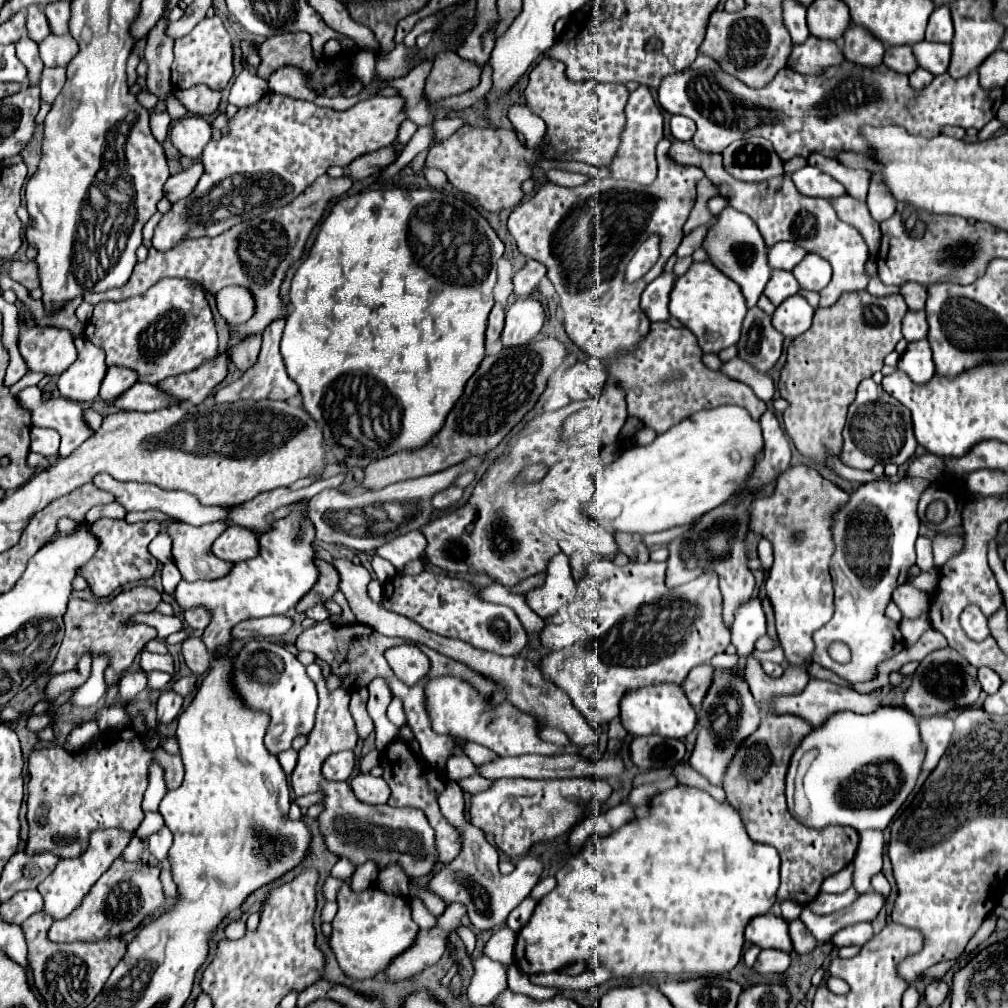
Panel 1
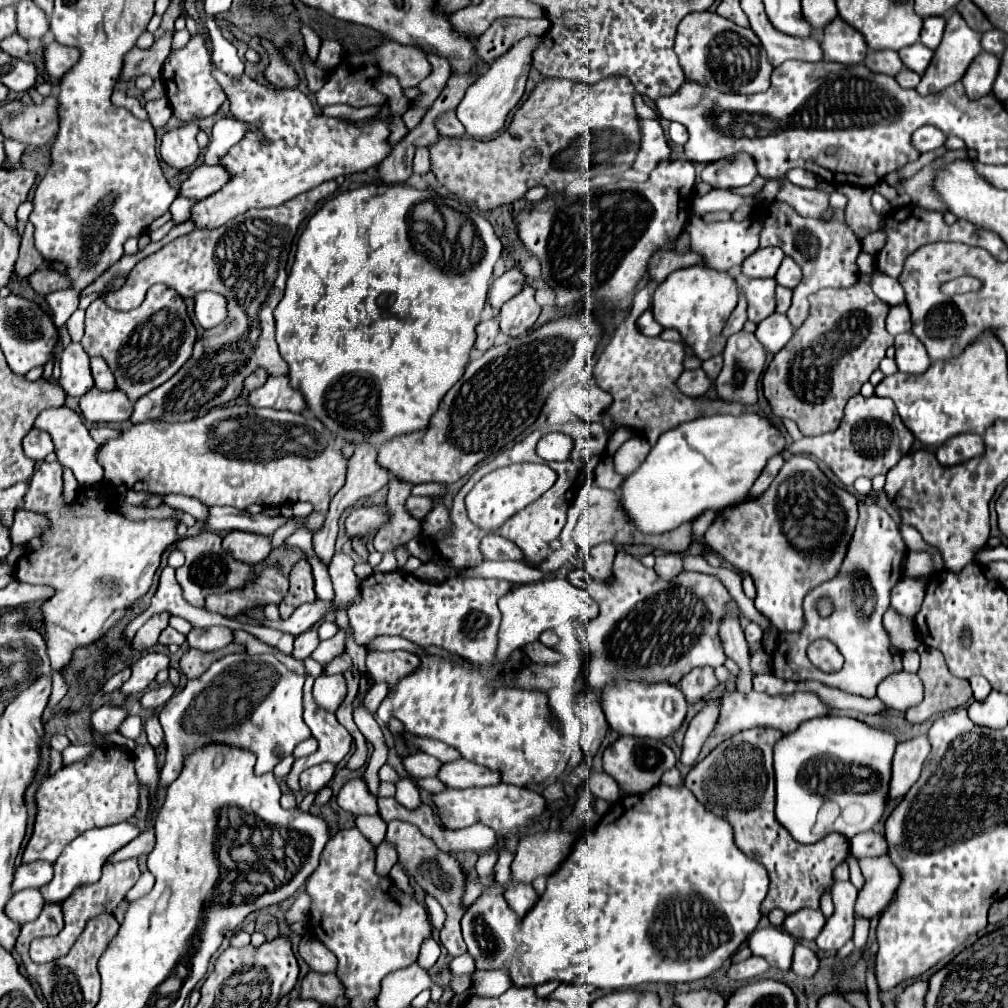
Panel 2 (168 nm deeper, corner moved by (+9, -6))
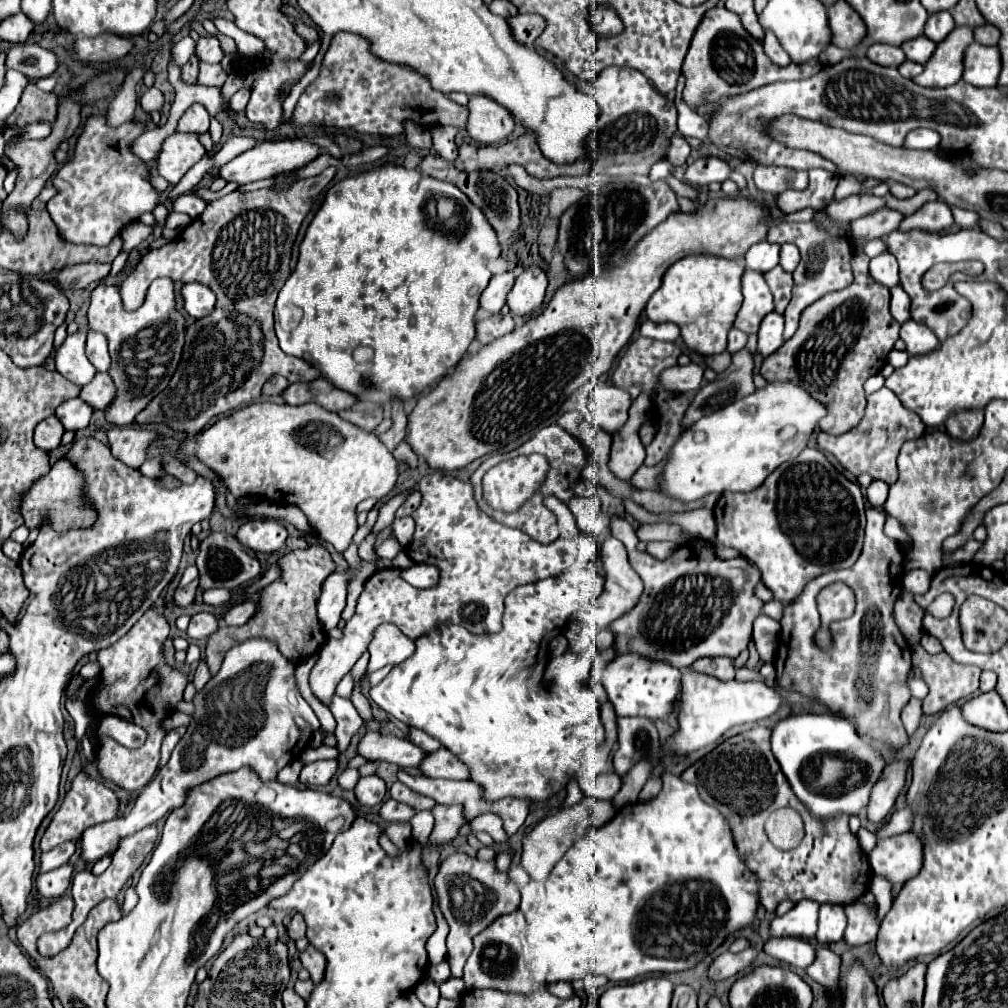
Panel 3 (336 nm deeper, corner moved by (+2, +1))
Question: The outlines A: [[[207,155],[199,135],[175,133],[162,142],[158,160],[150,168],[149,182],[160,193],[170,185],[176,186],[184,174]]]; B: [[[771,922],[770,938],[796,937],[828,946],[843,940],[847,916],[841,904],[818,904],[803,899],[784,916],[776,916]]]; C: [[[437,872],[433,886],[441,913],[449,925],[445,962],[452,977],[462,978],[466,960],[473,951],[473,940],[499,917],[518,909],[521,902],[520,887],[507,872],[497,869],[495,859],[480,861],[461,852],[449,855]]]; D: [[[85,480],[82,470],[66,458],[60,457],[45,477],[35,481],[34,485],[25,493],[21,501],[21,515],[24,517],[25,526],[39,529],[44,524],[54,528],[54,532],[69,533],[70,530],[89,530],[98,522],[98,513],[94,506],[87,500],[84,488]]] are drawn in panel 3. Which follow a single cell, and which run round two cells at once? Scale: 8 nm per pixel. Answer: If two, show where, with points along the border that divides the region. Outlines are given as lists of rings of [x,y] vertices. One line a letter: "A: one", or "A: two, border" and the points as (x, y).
A: two, border (157, 161), (157, 172), (169, 185)
B: two, border (820, 904), (817, 922), (814, 940)
C: one
D: one

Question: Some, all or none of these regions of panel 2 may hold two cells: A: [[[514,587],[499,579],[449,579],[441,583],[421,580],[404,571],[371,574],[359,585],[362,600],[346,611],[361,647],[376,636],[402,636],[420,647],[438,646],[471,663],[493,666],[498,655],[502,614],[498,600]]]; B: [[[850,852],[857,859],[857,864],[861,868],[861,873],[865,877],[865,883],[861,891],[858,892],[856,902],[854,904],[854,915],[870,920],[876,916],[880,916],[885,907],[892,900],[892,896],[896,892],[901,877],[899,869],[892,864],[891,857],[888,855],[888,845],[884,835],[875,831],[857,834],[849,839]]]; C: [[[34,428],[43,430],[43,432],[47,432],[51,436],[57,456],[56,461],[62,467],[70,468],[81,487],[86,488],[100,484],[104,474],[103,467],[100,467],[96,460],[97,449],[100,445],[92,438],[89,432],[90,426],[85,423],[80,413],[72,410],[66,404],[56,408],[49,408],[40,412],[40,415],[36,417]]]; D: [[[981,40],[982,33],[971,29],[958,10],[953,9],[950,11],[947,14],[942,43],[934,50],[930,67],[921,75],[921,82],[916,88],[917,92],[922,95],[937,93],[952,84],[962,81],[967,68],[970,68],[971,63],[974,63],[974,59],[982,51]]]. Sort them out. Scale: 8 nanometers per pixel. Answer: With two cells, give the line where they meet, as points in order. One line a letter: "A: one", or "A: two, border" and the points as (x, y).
A: one
B: two, border (887, 854), (884, 853), (872, 857), (860, 856), (857, 859)
C: one
D: one

